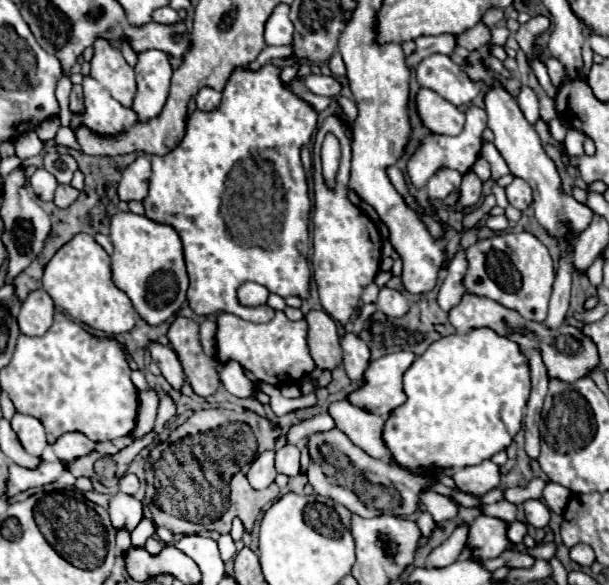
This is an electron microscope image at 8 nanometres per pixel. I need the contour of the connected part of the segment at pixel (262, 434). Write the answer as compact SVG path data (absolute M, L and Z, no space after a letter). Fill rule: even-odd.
M247 410L247 424L253 428L253 432L257 436L257 444L259 444L257 452L275 450L275 442L277 442L277 438L281 438L281 428L277 424L273 424L265 416L259 416L251 410Z

